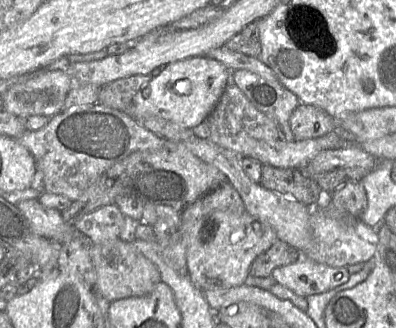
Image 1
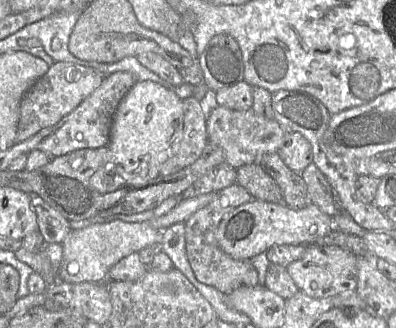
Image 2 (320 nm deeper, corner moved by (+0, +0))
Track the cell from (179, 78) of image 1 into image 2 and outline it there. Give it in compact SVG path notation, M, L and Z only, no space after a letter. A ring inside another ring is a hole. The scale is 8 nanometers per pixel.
M145 80L136 82L120 101L114 114L108 143L108 155L90 178L90 186L99 193L119 188L141 188L159 177L162 164L174 154L174 143L184 125L183 100L165 86Z

